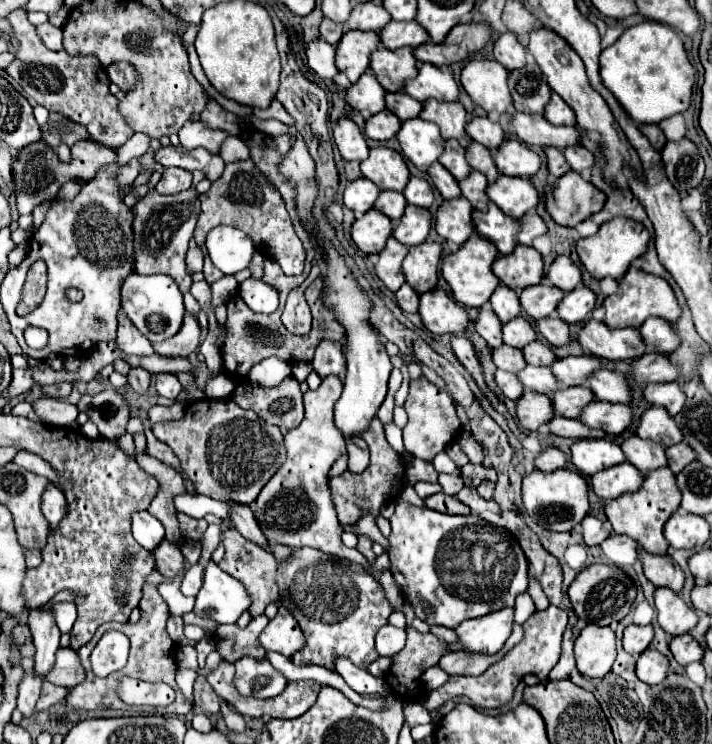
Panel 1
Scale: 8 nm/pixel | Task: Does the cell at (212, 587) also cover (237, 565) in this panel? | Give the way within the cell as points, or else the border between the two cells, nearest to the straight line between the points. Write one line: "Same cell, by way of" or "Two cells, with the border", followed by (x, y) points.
Two cells, with the border (217, 563), (221, 570), (238, 578), (246, 585), (252, 598), (252, 604), (248, 611)

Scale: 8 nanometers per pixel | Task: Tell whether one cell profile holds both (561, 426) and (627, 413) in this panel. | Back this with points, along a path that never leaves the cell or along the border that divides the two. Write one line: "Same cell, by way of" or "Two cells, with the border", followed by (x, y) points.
Two cells, with the border (580, 419), (591, 428), (603, 429), (608, 437)

